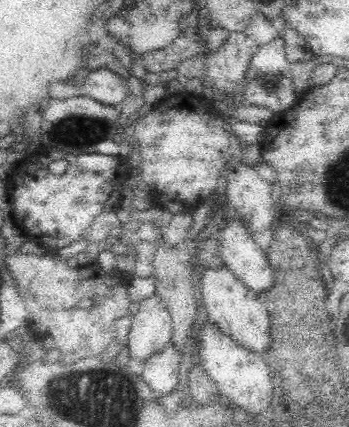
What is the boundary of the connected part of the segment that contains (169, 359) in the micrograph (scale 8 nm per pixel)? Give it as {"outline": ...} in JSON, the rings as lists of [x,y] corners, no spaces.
{"outline":[[[170,344],[164,351],[152,354],[145,362],[142,380],[156,397],[170,394],[178,384],[178,372],[182,353]]]}

